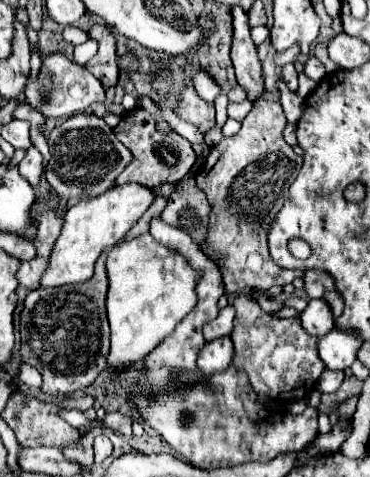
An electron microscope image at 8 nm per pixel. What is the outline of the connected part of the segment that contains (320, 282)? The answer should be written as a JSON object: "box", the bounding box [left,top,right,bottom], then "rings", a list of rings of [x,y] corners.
{"box":[304,269,334,299],"rings":[[[318,269],[304,271],[304,291],[308,293],[310,299],[318,299],[326,291],[332,291],[332,289],[334,289],[332,277],[324,275],[324,271],[318,271]]]}

